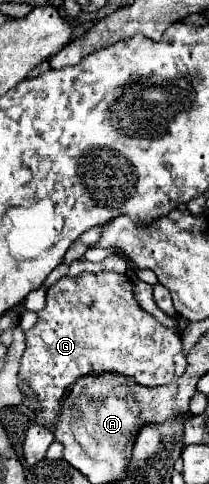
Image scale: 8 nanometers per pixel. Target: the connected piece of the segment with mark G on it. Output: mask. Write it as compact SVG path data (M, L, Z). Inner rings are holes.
M81 272L79 276L65 276L57 280L51 288L47 288L47 304L39 312L37 324L25 334L25 338L27 348L21 356L19 380L25 382L37 396L39 416L35 422L45 428L55 426L57 414L61 410L61 398L81 376L117 372L133 378L141 386L163 386L171 384L187 368L181 336L145 312L133 296L133 284L129 276L117 272Z

